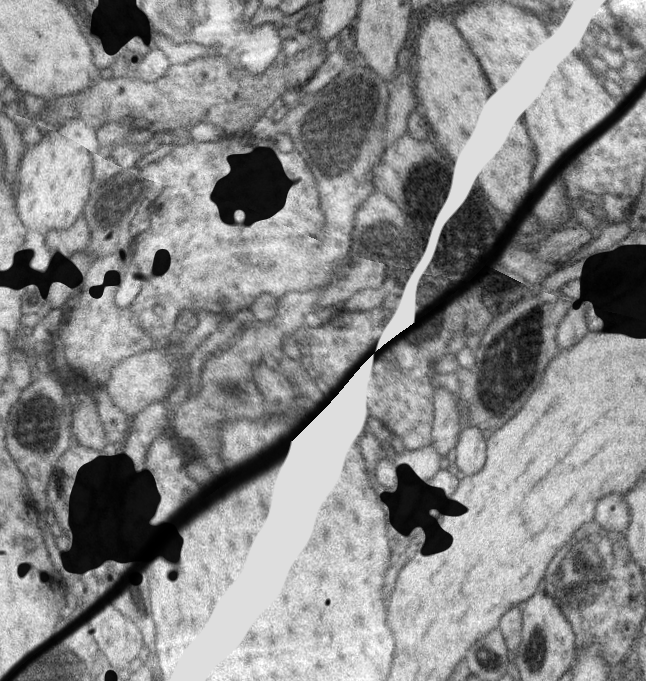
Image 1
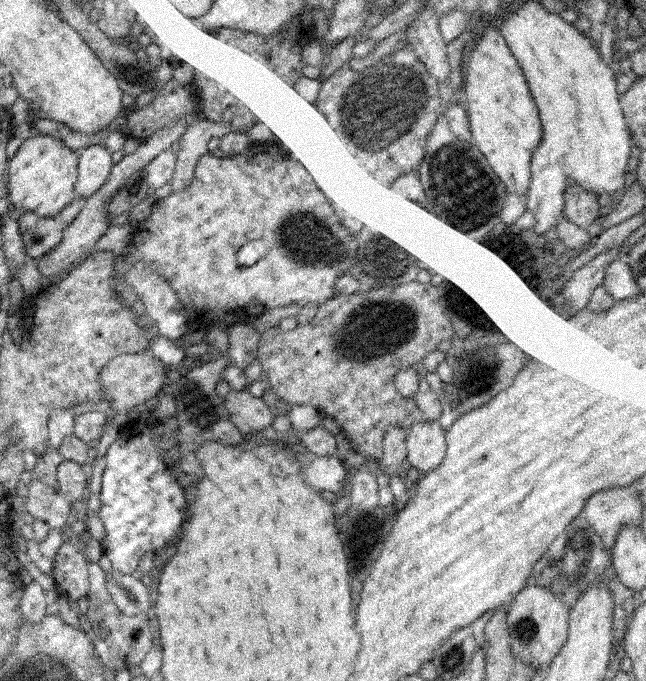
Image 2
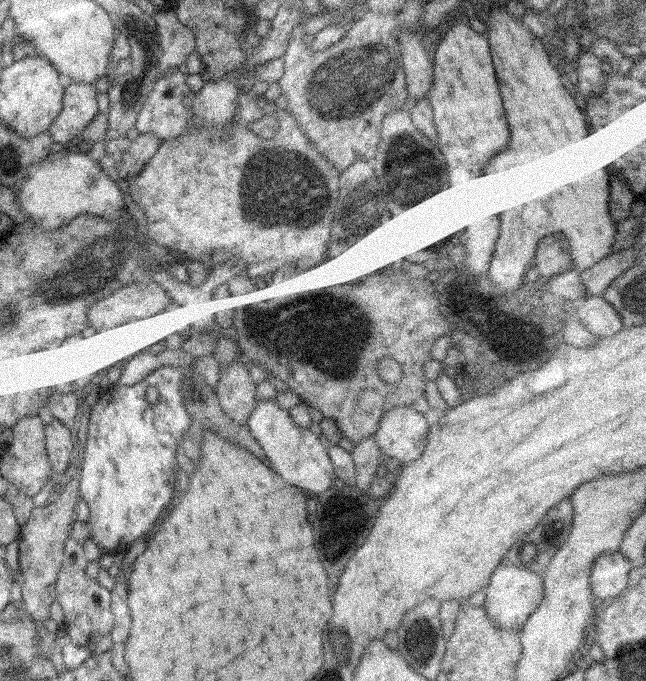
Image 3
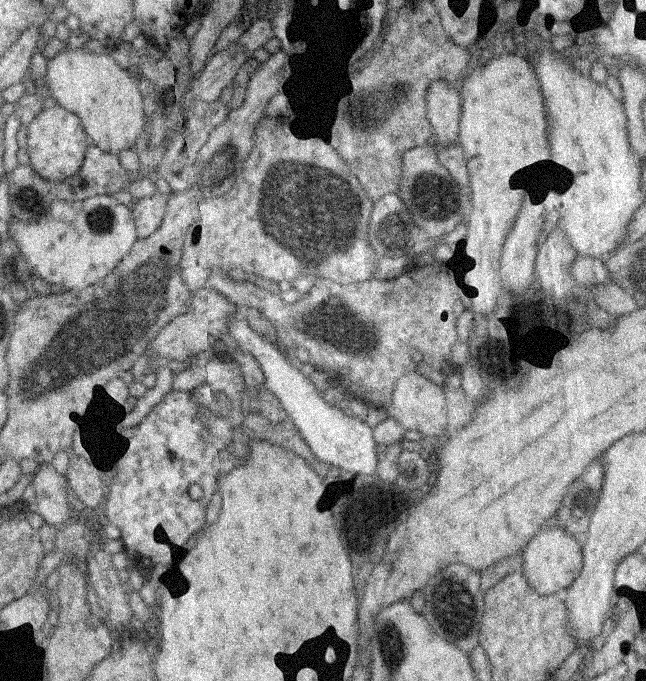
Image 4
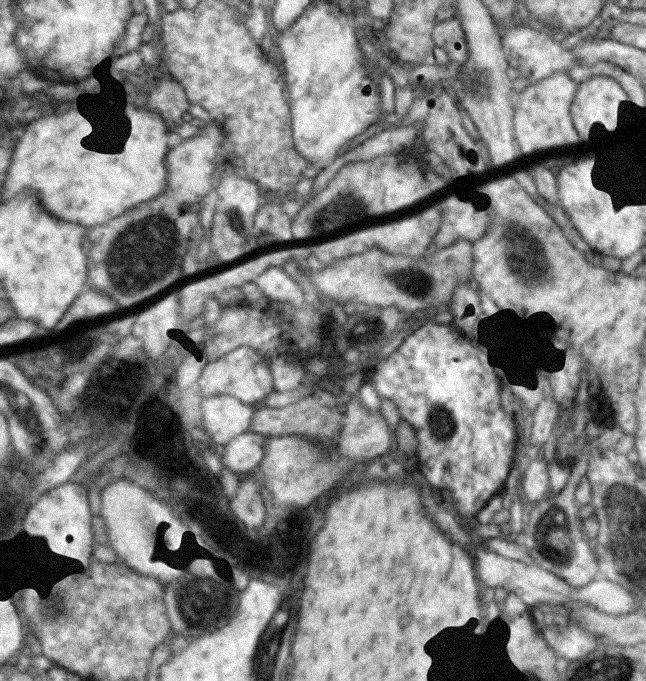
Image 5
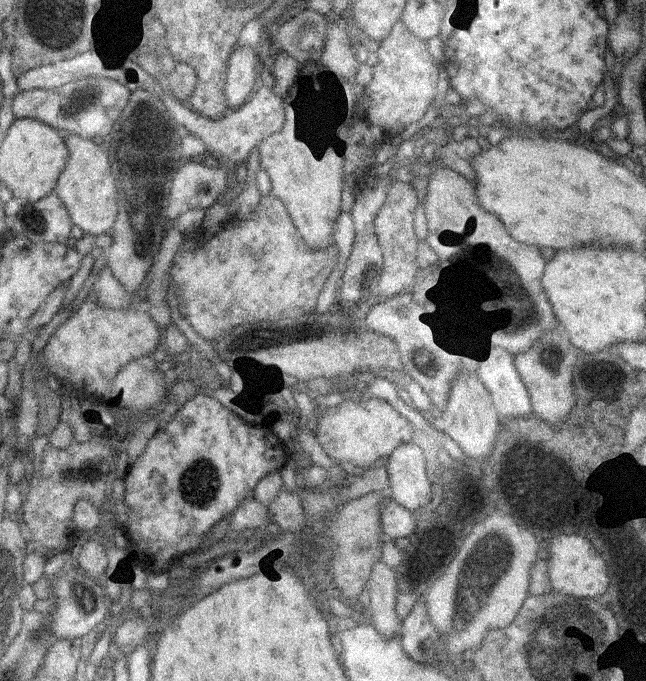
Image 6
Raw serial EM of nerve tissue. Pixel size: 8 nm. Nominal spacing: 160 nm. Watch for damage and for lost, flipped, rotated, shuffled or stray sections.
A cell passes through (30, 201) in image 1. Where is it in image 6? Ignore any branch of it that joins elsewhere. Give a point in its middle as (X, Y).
(32, 156)

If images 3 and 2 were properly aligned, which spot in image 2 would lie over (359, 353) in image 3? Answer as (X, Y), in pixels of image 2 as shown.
(378, 359)

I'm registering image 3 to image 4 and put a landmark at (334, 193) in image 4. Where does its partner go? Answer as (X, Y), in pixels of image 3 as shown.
(308, 170)

